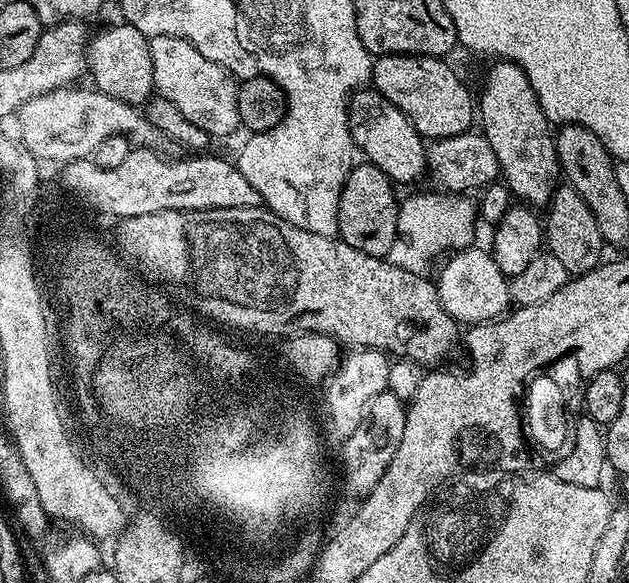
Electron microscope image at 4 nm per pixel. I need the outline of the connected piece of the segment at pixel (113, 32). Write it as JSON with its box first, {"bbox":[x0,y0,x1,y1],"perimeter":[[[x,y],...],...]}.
{"bbox":[87,24,154,108],"perimeter":[[[128,24],[109,26],[88,39],[87,74],[93,77],[92,85],[115,100],[141,108],[154,97],[153,65],[149,39],[139,28]]]}

